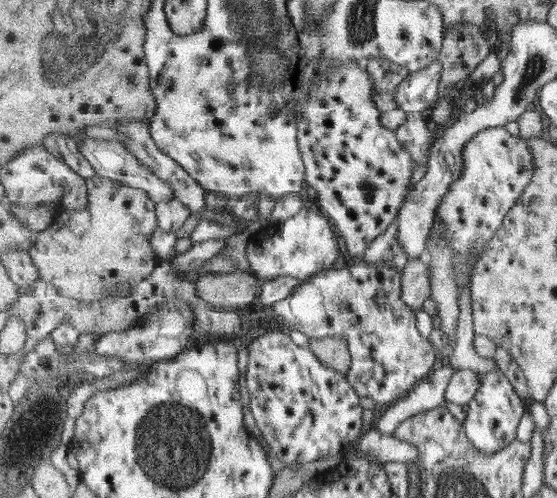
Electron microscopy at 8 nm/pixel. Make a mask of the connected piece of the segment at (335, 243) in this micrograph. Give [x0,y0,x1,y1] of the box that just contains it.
[245,205,340,282]

